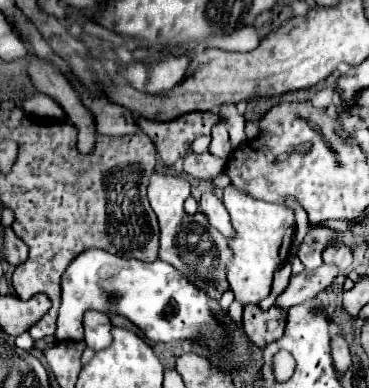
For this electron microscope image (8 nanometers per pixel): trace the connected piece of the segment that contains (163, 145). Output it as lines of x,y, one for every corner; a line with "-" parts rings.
189,112
167,124
141,120
141,128
153,140
165,166
173,166
191,152
191,142
197,136
211,134
211,128
221,122
225,122
225,118
217,112

